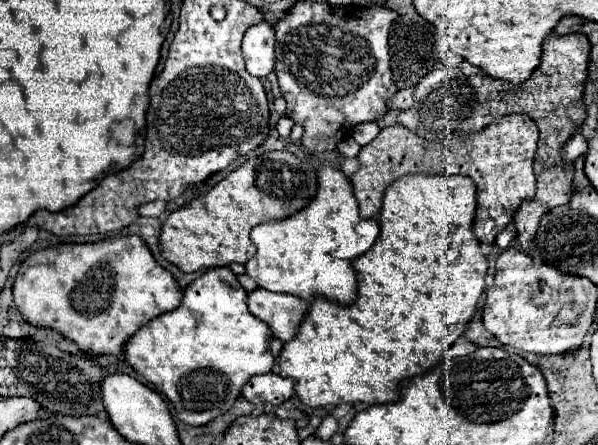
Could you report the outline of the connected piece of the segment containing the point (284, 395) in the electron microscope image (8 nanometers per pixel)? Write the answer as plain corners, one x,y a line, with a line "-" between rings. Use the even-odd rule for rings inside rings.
274,372
254,376
242,388
242,396
252,404
260,404
260,402
282,404
282,402
290,400
292,394
294,394
294,382
288,378
282,378

